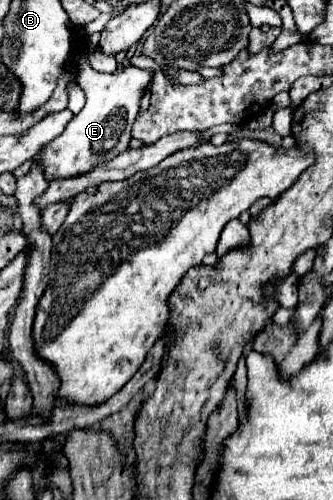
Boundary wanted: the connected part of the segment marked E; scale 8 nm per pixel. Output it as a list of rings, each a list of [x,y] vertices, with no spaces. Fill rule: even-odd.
[[[83,51],[79,55],[77,69],[77,83],[83,87],[87,103],[65,127],[65,131],[37,153],[37,159],[41,161],[39,165],[43,167],[47,181],[85,175],[103,161],[111,161],[119,153],[127,151],[131,141],[131,127],[139,113],[141,91],[149,85],[153,77],[151,69],[139,69],[133,65],[123,67],[111,75],[99,73],[89,63],[89,51]]]

